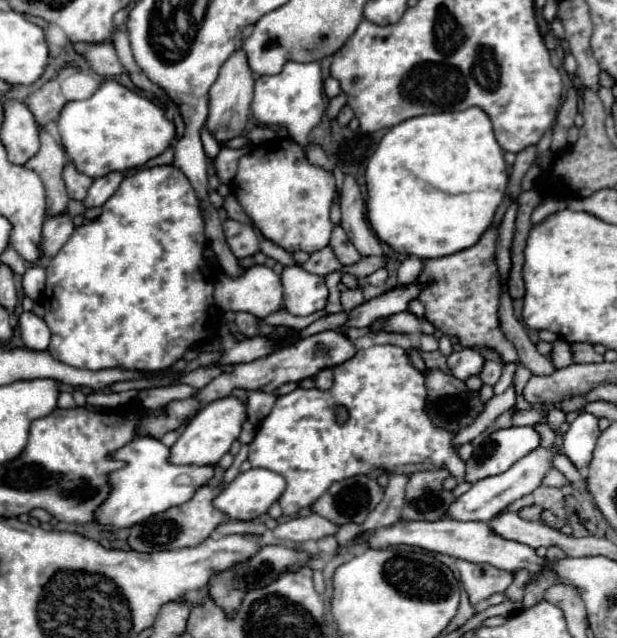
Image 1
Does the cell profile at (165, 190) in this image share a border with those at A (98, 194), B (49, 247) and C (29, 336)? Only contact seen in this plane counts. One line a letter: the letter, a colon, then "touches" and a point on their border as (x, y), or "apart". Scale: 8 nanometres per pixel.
A: touches (115, 192)
B: touches (63, 246)
C: touches (50, 333)

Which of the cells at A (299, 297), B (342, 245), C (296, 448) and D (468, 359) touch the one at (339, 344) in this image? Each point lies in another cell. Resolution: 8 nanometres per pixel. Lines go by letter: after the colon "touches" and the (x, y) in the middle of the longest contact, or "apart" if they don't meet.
A: apart
B: apart
C: touches (345, 360)
D: apart

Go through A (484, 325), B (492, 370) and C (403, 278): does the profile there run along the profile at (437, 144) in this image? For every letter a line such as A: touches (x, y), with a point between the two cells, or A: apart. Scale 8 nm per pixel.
A: touches (459, 250)
B: apart
C: touches (416, 256)

